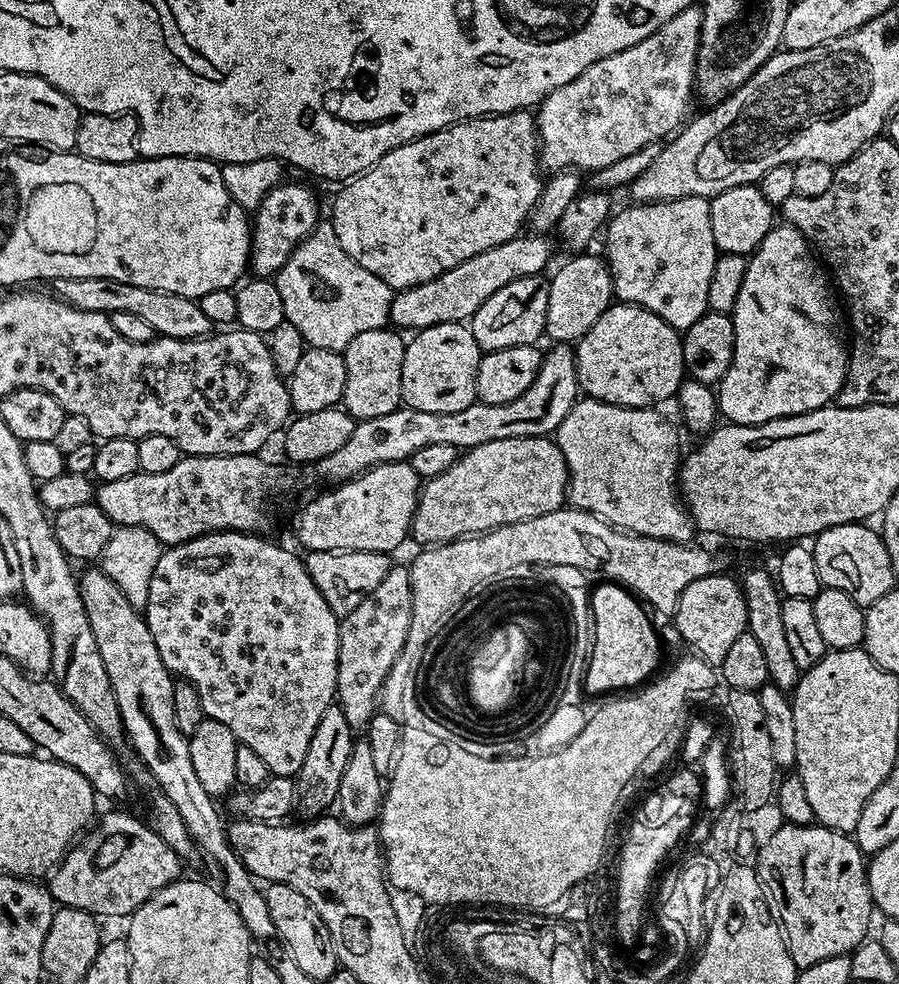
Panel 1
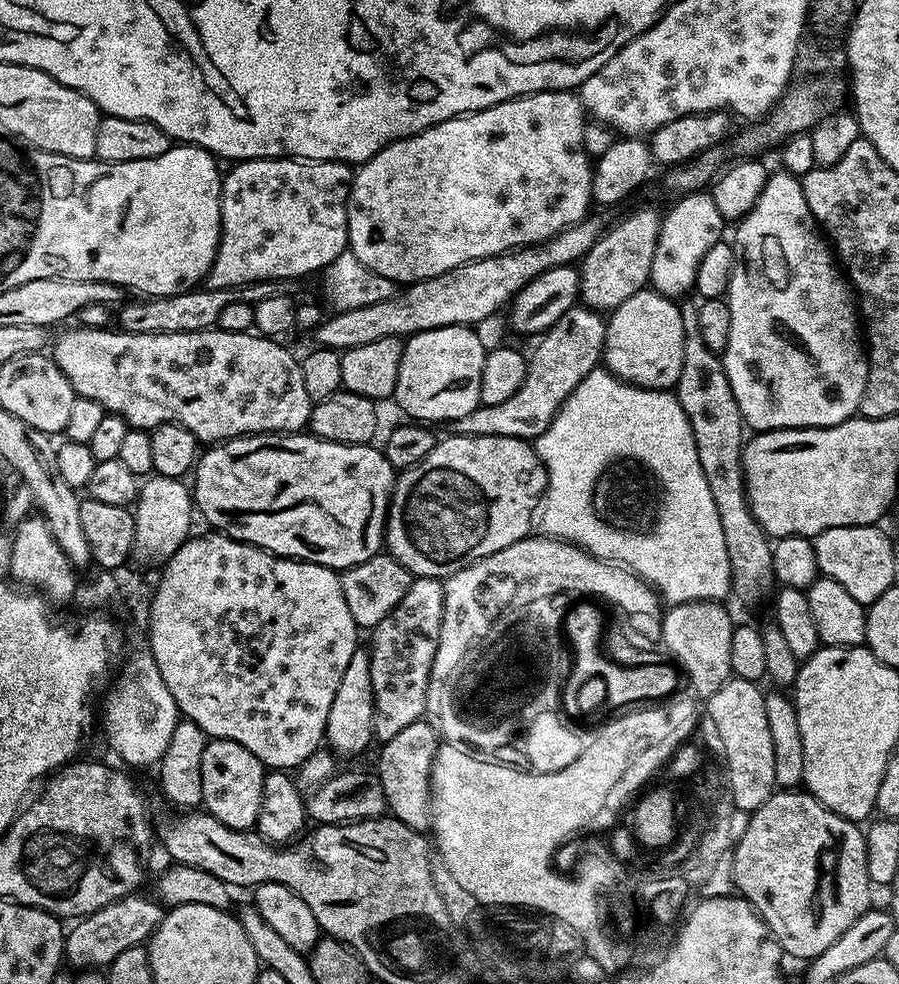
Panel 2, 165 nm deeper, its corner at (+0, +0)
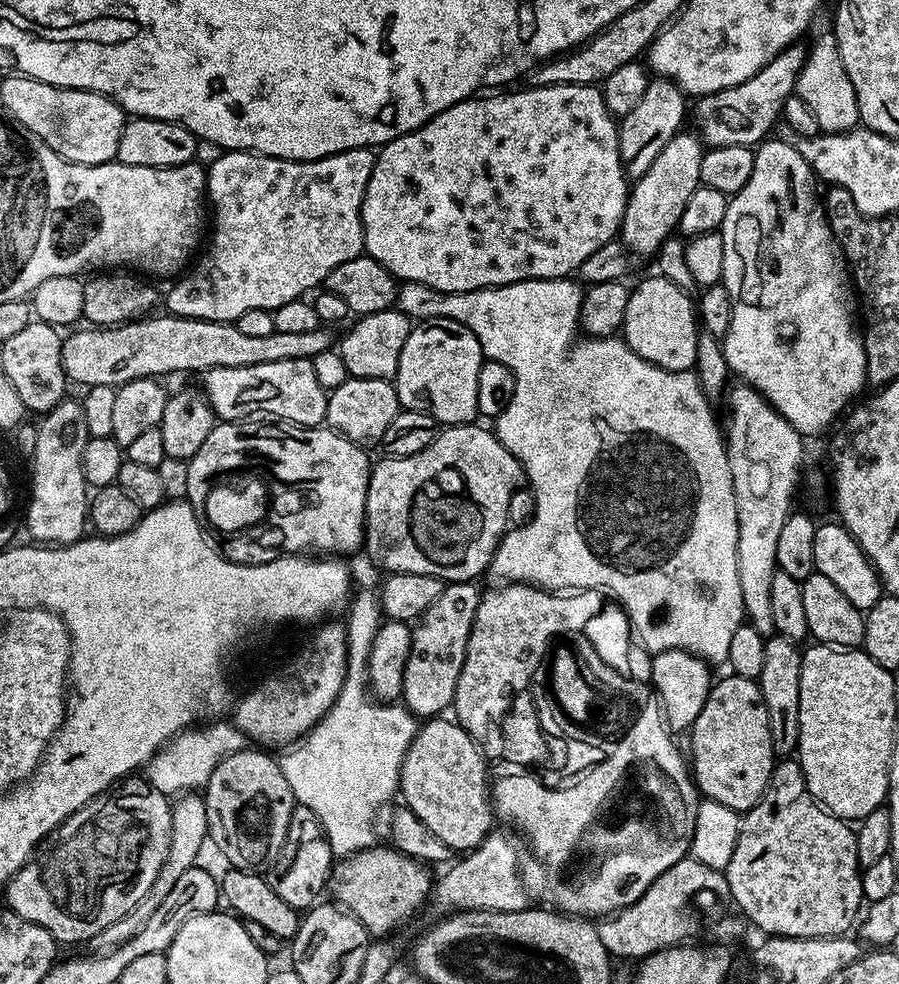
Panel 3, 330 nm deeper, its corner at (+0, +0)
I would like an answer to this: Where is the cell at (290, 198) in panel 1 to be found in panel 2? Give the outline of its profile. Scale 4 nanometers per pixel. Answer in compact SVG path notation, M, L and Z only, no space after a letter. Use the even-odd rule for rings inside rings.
M269 158L267 160L242 160L231 165L229 172L225 171L222 176L220 185L220 245L216 251L216 257L212 263L212 268L206 277L206 284L211 288L236 288L242 287L243 284L253 284L259 280L291 280L295 281L296 276L308 276L311 272L327 269L329 264L334 262L334 258L338 258L348 248L348 195L352 189L353 169L347 164L339 164L336 160L297 160L295 158Z

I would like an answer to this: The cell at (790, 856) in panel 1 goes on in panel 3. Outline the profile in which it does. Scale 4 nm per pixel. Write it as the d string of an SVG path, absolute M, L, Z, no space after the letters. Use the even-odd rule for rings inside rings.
M796 758L777 759L764 797L749 812L743 813L726 875L731 902L736 903L762 931L768 932L764 934L769 937L826 938L851 933L864 900L853 825L833 816L812 799Z

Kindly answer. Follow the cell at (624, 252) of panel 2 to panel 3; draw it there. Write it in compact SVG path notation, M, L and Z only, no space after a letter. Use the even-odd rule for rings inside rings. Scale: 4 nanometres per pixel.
M677 134L654 158L654 166L646 170L631 185L626 202L624 217L620 223L619 239L629 248L633 257L655 257L665 239L673 235L674 229L682 218L682 210L686 210L686 202L690 202L690 194L701 187L700 171L705 145L695 135Z

